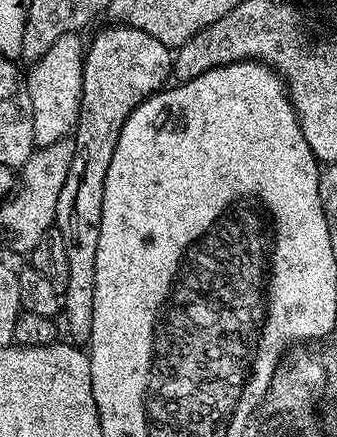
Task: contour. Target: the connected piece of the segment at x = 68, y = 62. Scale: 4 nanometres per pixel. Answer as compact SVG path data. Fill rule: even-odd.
M78 31L62 34L26 73L30 105L33 110L33 138L36 145L48 148L53 142L66 140L74 133L81 110L83 89L83 58L85 40Z

